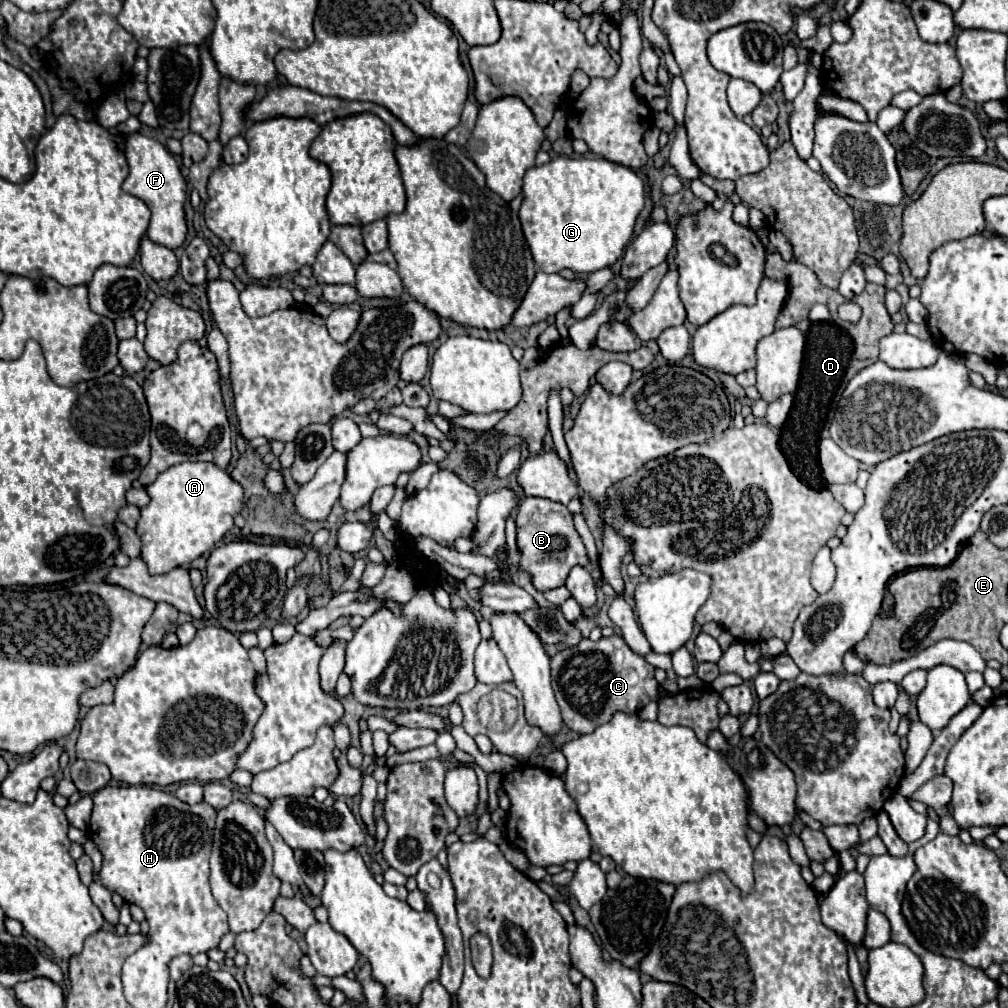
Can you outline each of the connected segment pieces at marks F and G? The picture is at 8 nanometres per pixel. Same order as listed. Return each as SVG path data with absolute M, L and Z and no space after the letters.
M132 134L126 138L126 160L130 166L130 174L124 180L122 188L144 200L146 206L152 212L152 220L148 226L148 238L154 244L162 244L166 248L178 250L184 240L186 240L186 214L184 214L184 204L186 204L186 180L180 174L180 166L174 160L174 156L168 152L166 146L160 142L144 136L144 134Z
M558 156L542 166L534 166L524 174L520 222L534 262L542 272L560 272L564 268L576 274L590 274L594 270L612 266L622 258L624 248L634 238L634 224L644 208L644 180L622 164L604 158L586 156Z

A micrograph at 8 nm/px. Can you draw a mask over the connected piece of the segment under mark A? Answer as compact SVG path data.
M182 462L176 464L156 478L154 484L146 488L150 496L150 504L142 508L142 516L138 520L138 536L142 538L142 560L148 564L152 574L166 574L176 566L190 564L200 558L204 552L212 550L212 546L224 538L228 530L234 526L234 516L242 512L244 506L244 488L236 482L224 468L212 462Z

